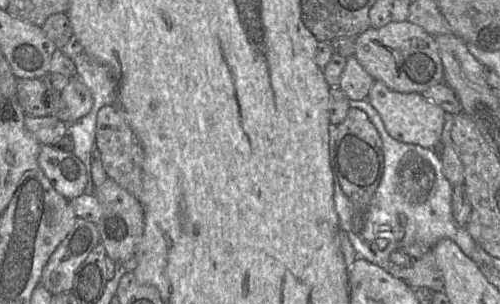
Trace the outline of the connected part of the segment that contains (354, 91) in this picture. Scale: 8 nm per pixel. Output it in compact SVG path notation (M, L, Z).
M356 57L347 58L341 74L339 87L349 100L366 100L375 80L369 75Z

